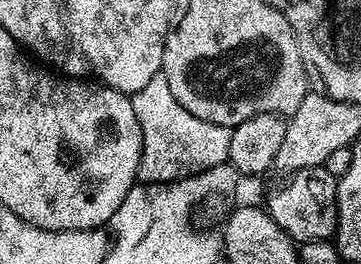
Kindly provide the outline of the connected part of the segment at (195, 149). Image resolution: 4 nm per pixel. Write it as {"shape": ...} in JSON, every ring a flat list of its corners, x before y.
{"shape":[[163,74,150,78,142,90,131,93,134,114,142,126,142,154,136,171,141,184,168,184,184,176,195,176,228,160,232,129,194,118,170,91]]}

